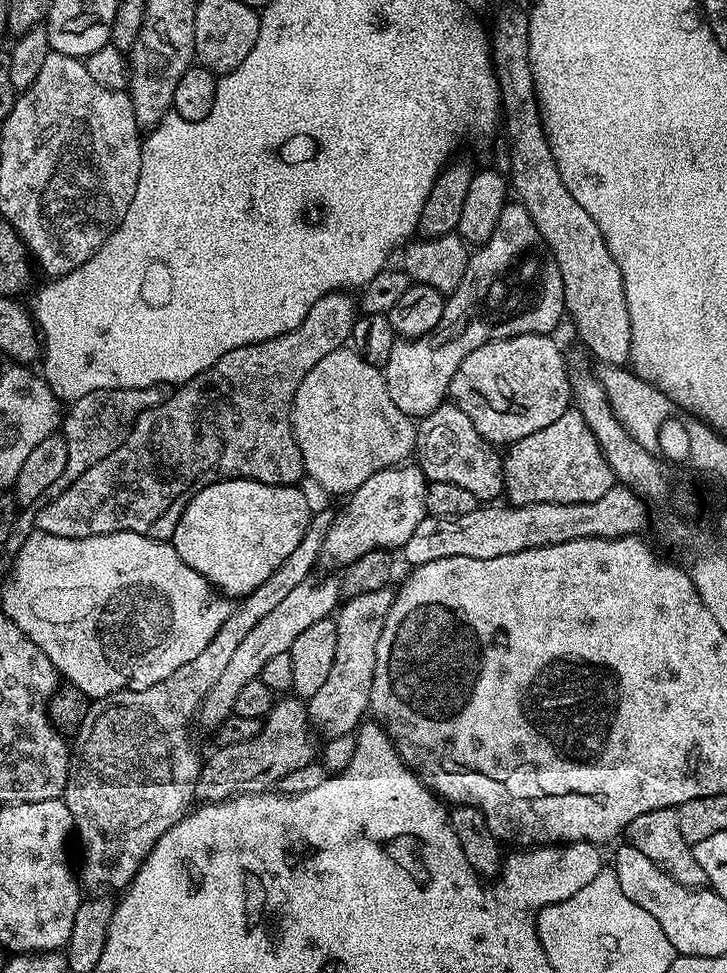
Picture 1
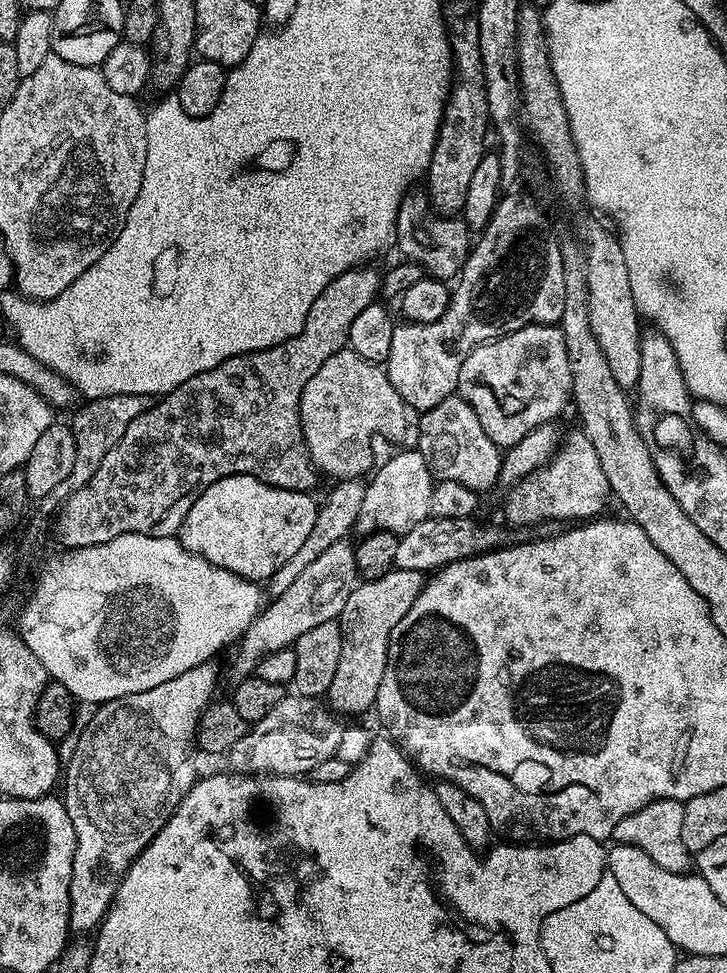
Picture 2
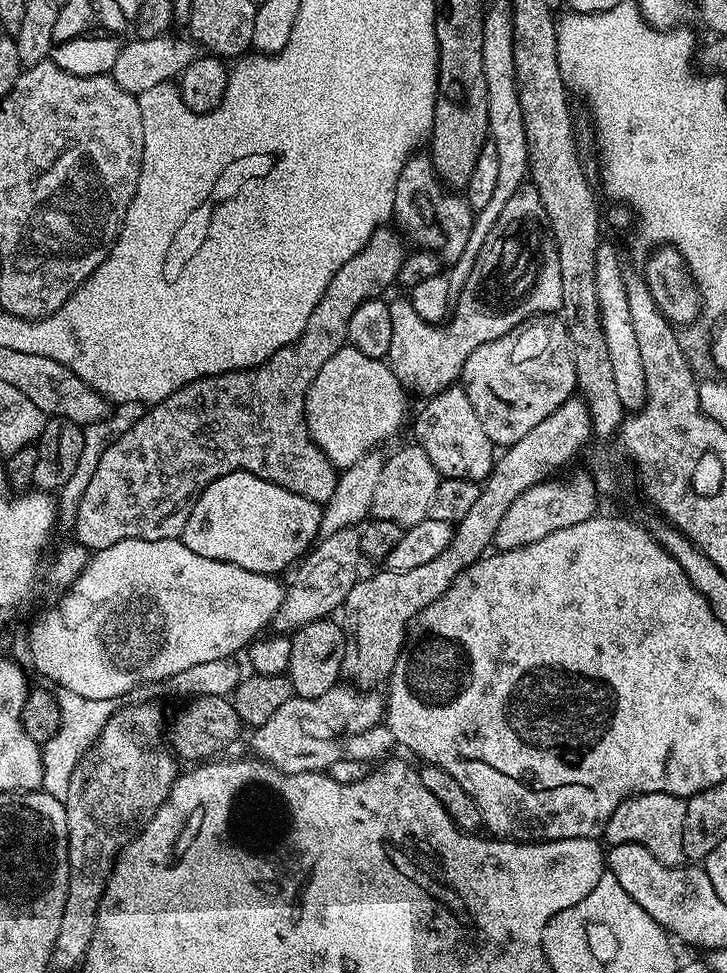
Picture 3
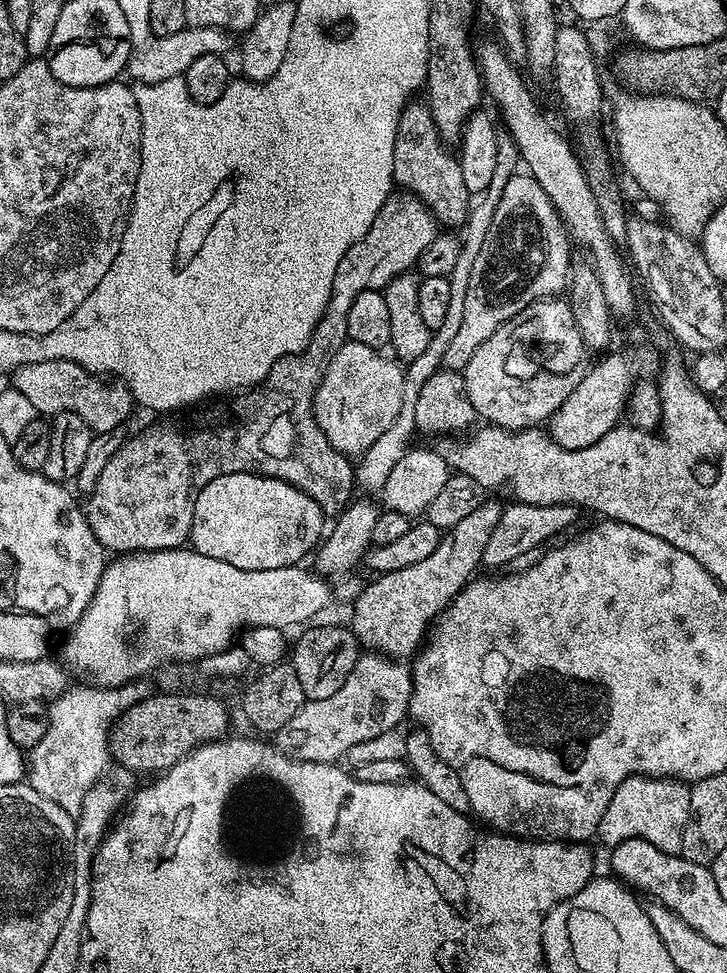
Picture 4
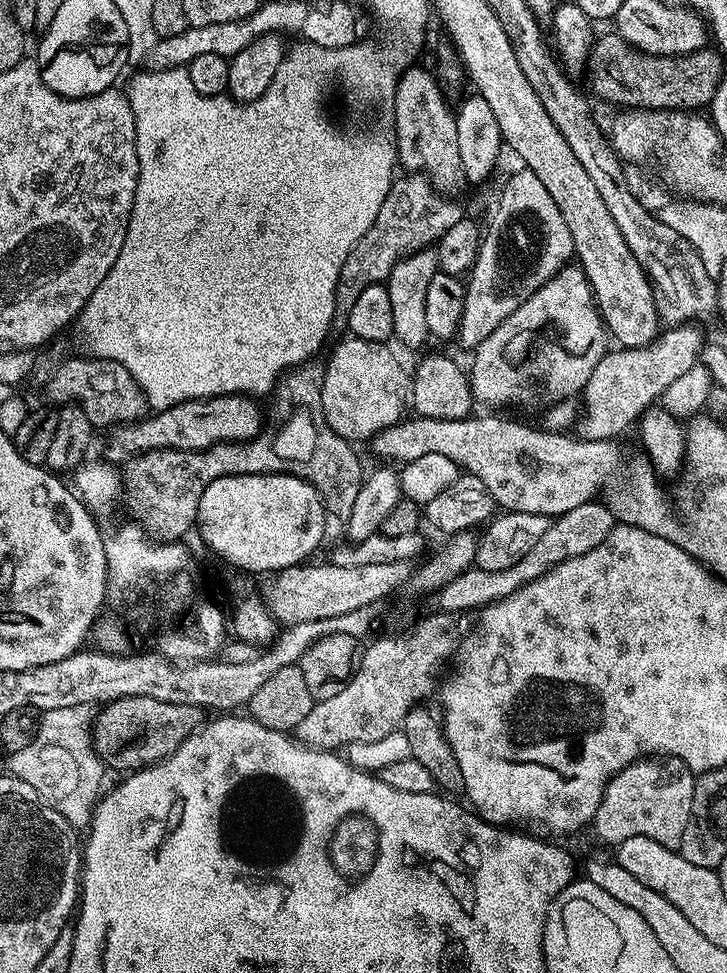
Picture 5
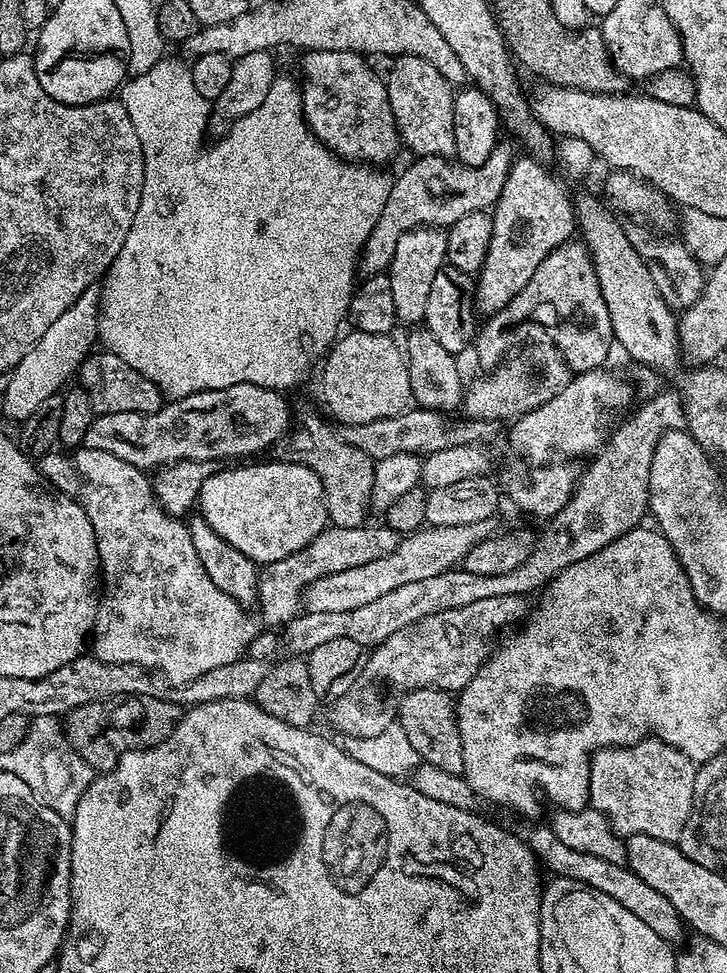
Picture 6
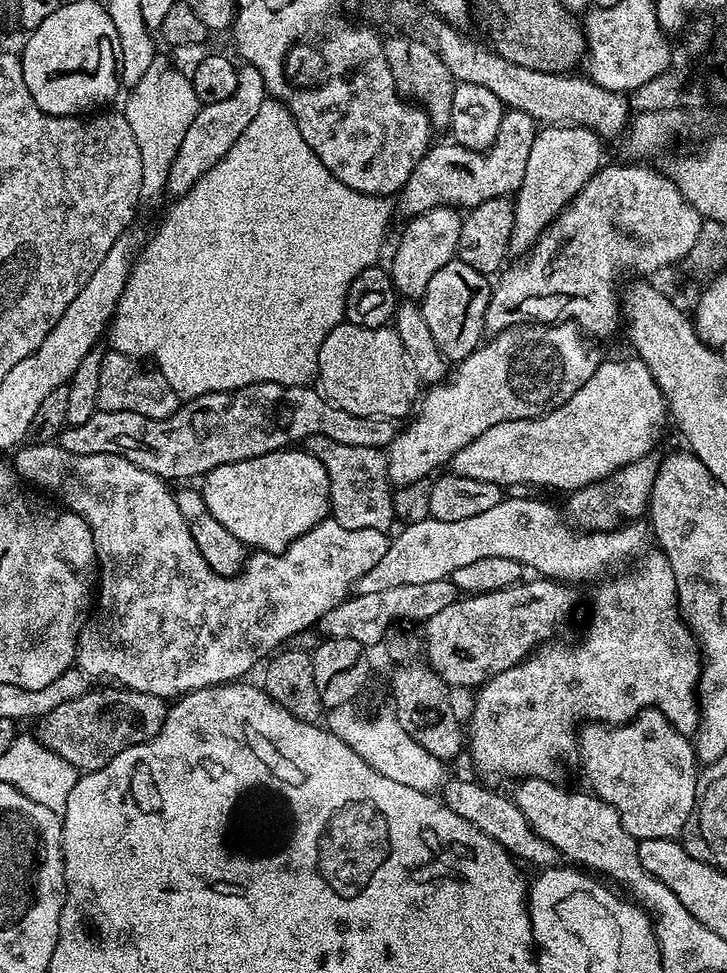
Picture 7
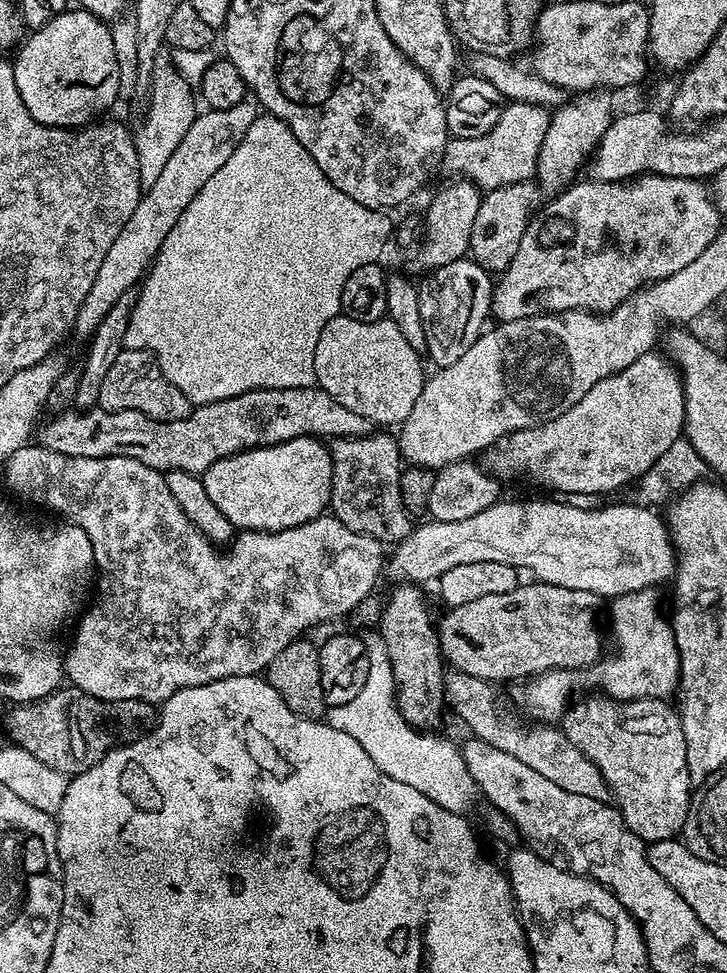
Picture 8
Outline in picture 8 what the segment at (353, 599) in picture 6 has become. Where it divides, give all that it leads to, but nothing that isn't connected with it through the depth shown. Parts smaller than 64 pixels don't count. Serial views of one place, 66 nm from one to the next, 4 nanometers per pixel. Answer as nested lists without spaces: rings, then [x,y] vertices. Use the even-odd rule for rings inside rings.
[[[552,498],[556,500],[507,500],[501,499],[499,502],[491,504],[486,510],[482,510],[482,514],[474,514],[474,518],[466,518],[466,522],[438,522],[429,519],[428,524],[417,523],[412,529],[412,533],[405,538],[401,544],[395,545],[391,549],[390,555],[386,560],[387,575],[393,576],[396,582],[424,582],[420,580],[439,581],[442,574],[446,574],[446,570],[450,570],[454,566],[466,566],[470,562],[506,562],[506,566],[523,570],[529,568],[533,572],[535,579],[542,584],[553,584],[554,586],[566,586],[570,590],[586,590],[590,594],[601,598],[615,598],[622,594],[630,594],[631,592],[641,592],[647,588],[656,588],[673,579],[676,570],[676,549],[672,546],[672,537],[668,535],[668,525],[662,519],[659,511],[653,510],[651,507],[644,507],[635,502],[628,504],[608,504],[605,508],[579,508],[579,503],[568,502],[572,504],[563,504],[563,499]]]

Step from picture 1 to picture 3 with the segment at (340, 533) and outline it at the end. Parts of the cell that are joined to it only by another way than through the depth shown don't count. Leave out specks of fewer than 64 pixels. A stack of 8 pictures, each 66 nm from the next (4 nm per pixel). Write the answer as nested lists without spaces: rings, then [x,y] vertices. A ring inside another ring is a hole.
[[[409,442],[405,448],[389,455],[378,477],[378,486],[374,489],[374,502],[371,515],[377,520],[393,520],[405,528],[413,528],[418,522],[428,519],[430,501],[434,499],[434,490],[438,490],[441,475],[436,471],[434,462],[426,458],[419,444]]]

